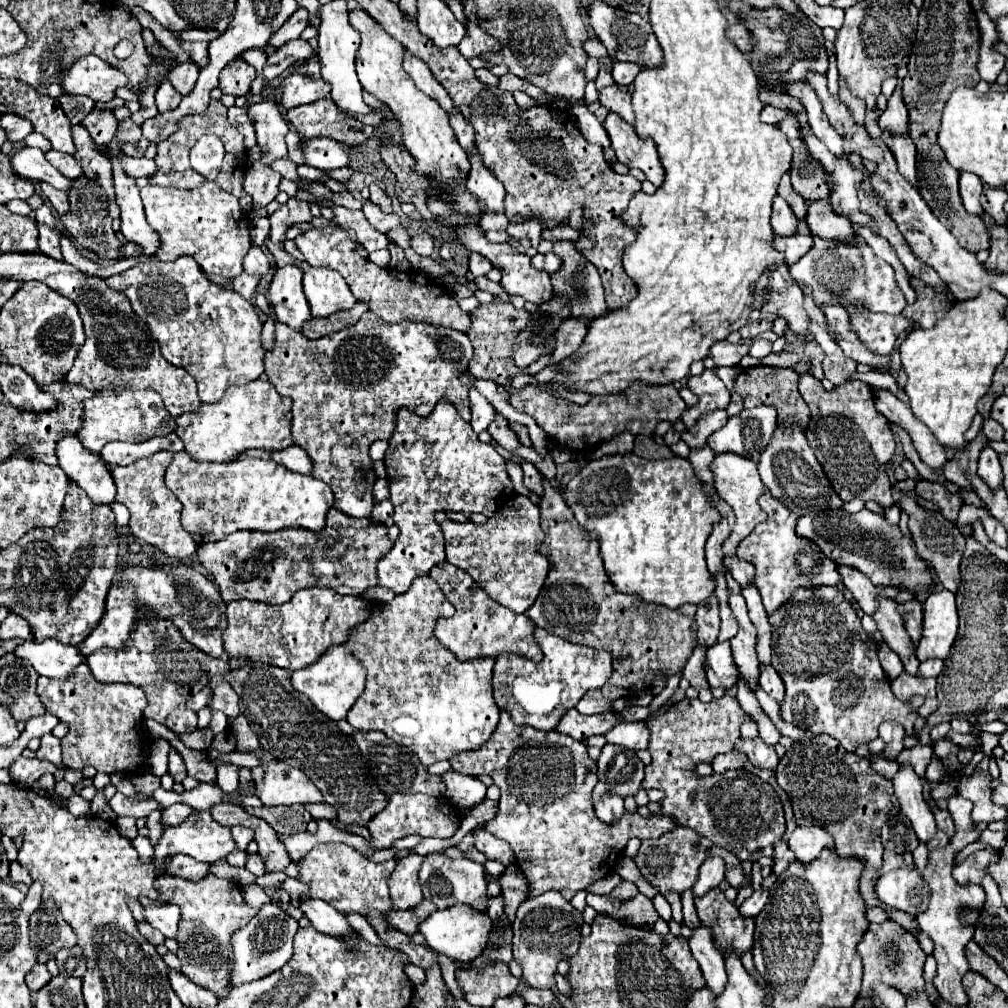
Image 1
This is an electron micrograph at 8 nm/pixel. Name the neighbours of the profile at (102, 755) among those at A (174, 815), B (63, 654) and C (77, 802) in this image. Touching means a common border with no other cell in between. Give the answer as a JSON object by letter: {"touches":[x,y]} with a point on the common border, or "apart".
{"A":"apart","B":{"touches":[64,677]},"C":"apart"}

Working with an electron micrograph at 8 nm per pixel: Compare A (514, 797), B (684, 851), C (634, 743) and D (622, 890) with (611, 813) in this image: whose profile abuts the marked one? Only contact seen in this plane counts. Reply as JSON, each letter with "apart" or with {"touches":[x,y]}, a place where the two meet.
{"A":{"touches":[601,819]},"B":"apart","C":"apart","D":"apart"}

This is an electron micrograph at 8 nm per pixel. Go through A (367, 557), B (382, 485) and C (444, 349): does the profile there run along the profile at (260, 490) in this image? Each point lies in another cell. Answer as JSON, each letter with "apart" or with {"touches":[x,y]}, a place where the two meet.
{"A":{"touches":[271,531]},"B":"apart","C":{"touches":[326,484]}}

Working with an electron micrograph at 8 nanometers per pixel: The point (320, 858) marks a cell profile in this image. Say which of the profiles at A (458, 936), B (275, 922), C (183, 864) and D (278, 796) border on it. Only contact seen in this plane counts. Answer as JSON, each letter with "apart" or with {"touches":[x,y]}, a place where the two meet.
{"A":{"touches":[424,919]},"B":"apart","C":"apart","D":"apart"}

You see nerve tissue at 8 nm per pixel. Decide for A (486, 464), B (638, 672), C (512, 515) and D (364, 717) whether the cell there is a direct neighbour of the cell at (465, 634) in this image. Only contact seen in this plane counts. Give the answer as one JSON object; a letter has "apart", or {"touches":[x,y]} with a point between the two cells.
{"A":{"touches":[435,565]},"B":{"touches":[531,619]},"C":{"touches":[483,589]},"D":{"touches":[450,616]}}

